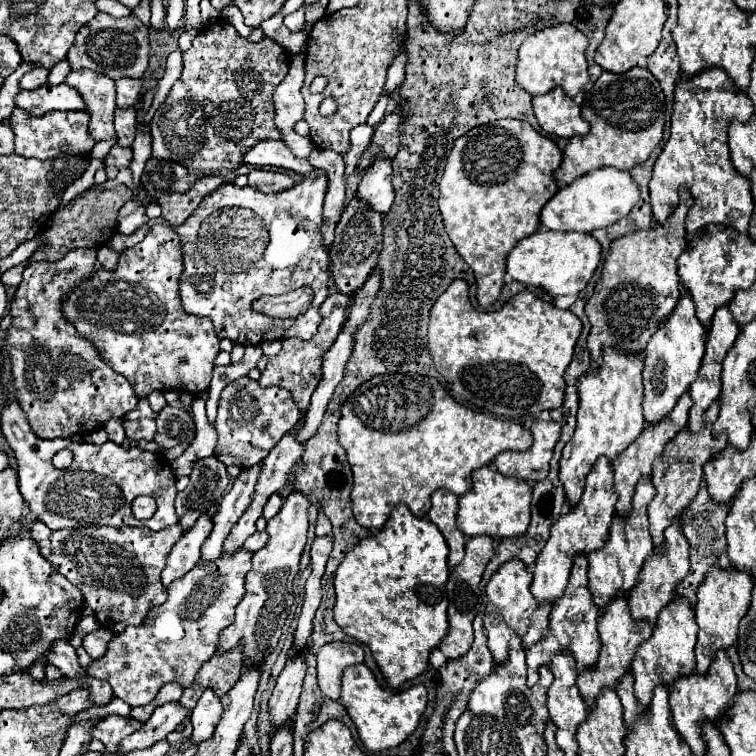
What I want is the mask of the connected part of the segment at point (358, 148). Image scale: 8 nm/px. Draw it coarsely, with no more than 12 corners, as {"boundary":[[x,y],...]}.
{"boundary":[[359,124],[351,130],[351,148],[343,156],[347,176],[357,168],[369,148],[373,126]]}

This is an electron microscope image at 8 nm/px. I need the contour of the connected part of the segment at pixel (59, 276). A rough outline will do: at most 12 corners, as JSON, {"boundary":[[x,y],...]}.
{"boundary":[[95,248],[31,260],[7,352],[39,438],[89,434],[139,402],[63,318]]}

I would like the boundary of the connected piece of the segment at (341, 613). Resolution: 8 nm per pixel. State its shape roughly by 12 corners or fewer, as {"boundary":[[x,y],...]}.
{"boundary":[[393,508],[335,572],[335,622],[391,688],[449,632],[447,544]]}

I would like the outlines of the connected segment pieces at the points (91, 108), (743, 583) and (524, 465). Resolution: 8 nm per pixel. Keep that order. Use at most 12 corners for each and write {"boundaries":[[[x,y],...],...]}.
{"boundaries":[[[91,70],[69,72],[91,116],[89,136],[115,140],[115,82]],[[715,568],[699,586],[699,676],[737,642],[753,590],[747,572]],[[535,420],[527,452],[499,454],[503,476],[539,482],[547,478],[561,424]]]}

